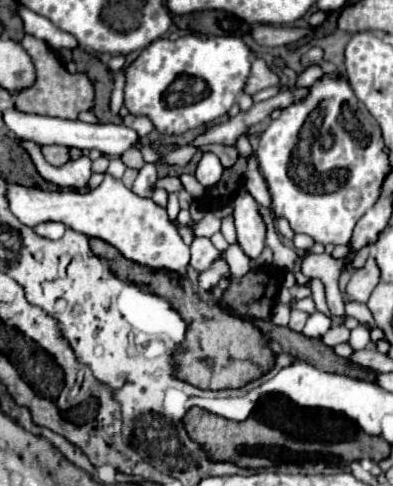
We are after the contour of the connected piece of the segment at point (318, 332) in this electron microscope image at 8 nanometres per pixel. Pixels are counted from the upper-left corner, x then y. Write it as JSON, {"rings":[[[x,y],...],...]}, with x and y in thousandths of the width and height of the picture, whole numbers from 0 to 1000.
{"rings":[[[799,640],[799,644],[784,652],[768,685],[784,689],[784,693],[819,693],[840,673],[845,673],[845,656],[840,656],[835,648],[814,644],[814,640]]]}

